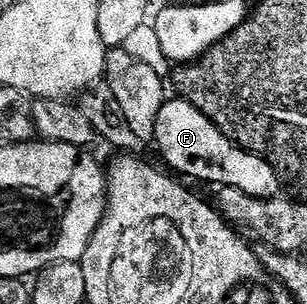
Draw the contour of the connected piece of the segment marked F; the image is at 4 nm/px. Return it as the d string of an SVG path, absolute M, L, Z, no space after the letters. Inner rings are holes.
M178 97L168 98L157 117L154 146L159 146L166 166L180 176L200 179L203 183L215 183L219 187L236 187L259 199L275 197L280 194L279 176L261 157L250 155L236 143L226 139L223 134L198 111L192 103Z

